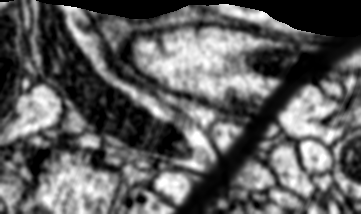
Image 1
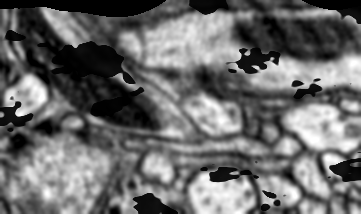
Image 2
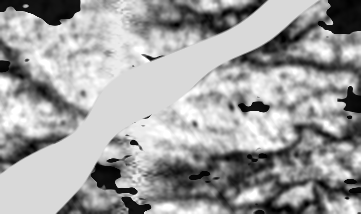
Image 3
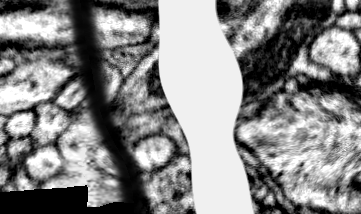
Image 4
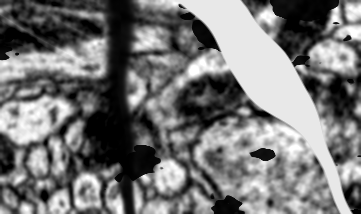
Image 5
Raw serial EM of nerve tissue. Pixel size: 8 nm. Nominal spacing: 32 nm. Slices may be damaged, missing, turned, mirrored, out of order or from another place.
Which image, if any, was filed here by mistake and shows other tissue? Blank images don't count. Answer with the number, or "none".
3

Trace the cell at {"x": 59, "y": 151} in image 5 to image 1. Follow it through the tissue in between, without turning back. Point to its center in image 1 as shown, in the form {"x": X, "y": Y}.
{"x": 285, "y": 165}

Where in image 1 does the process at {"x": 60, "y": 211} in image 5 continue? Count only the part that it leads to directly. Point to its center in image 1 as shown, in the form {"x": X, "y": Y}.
{"x": 280, "y": 197}

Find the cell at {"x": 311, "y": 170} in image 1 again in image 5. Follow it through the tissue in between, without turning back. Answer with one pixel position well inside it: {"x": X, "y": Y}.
{"x": 37, "y": 163}

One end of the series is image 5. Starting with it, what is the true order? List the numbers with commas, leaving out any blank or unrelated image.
5, 4, 2, 1

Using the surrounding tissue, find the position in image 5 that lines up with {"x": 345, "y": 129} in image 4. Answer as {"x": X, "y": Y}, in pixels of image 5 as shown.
{"x": 294, "y": 153}

